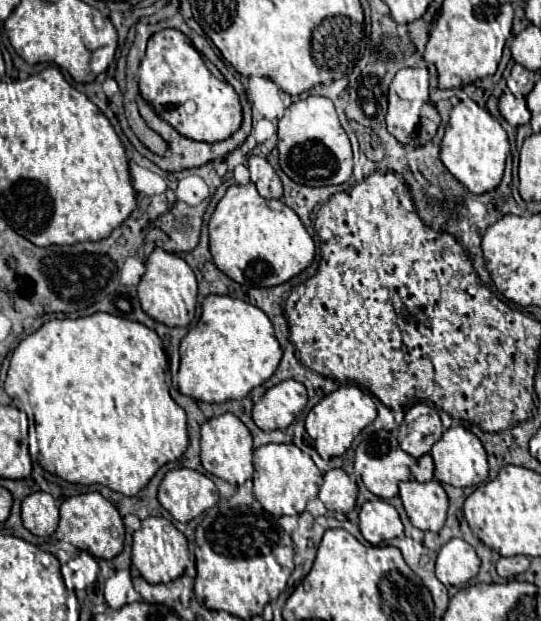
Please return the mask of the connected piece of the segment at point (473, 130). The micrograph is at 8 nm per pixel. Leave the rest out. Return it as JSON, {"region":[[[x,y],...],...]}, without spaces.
{"region":[[[465,98],[453,106],[445,136],[441,140],[441,162],[469,192],[483,194],[497,188],[503,178],[507,154],[507,132],[501,128],[497,118],[493,118],[485,108],[479,108],[471,98]]]}

